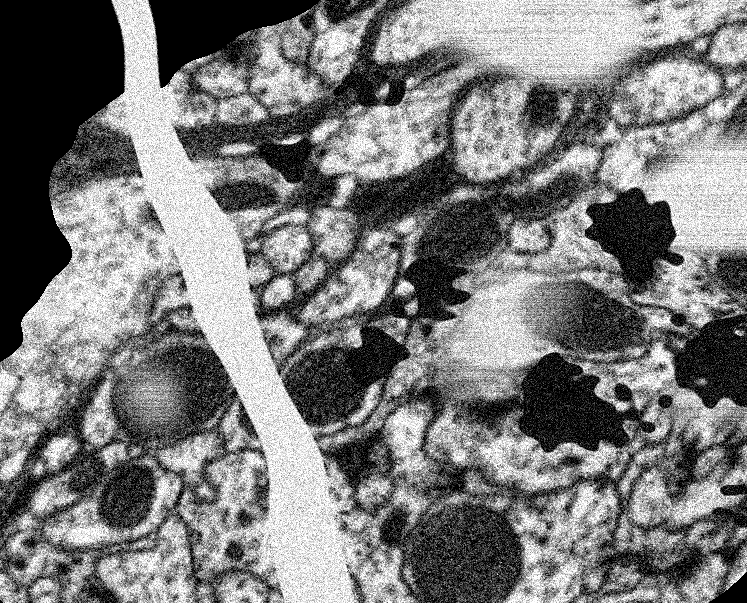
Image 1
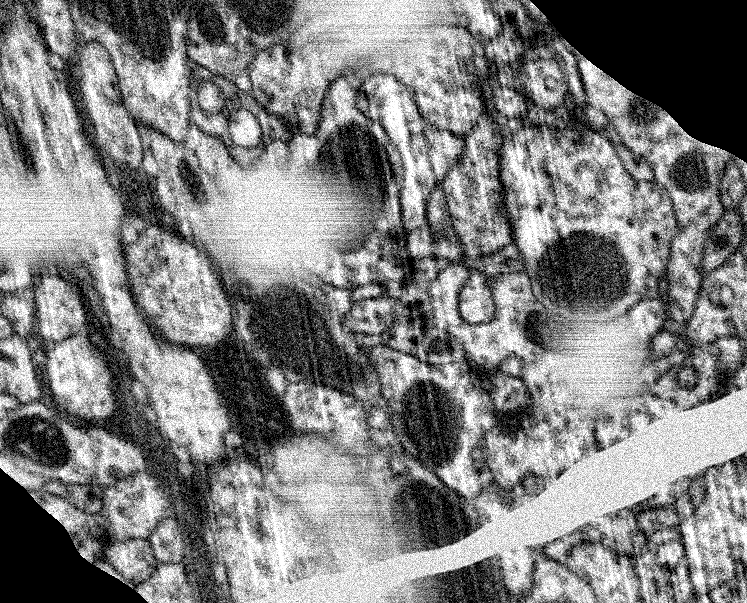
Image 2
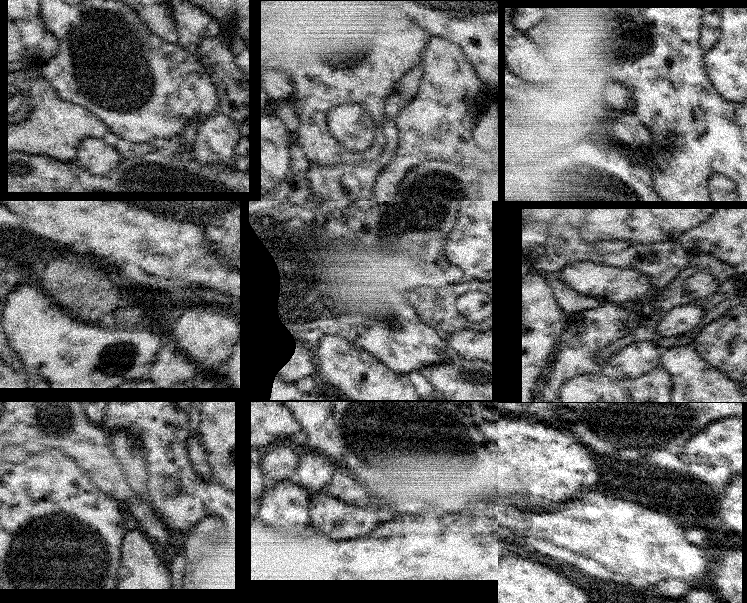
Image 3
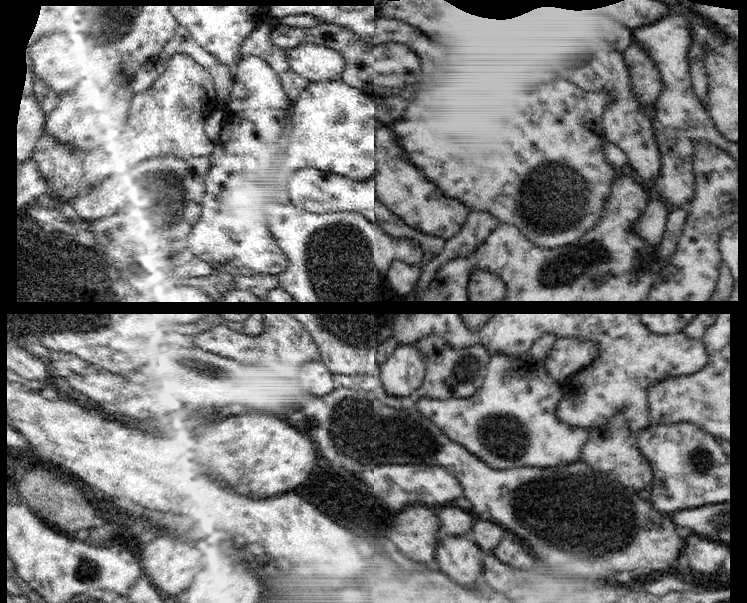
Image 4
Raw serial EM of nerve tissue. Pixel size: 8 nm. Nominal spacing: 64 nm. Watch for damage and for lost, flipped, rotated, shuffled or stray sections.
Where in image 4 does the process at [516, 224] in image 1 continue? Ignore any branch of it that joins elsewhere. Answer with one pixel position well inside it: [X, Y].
[315, 379]

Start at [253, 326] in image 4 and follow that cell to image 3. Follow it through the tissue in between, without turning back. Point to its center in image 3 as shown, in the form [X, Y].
[443, 316]

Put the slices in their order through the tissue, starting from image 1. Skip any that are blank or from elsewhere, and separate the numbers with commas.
1, 3, 2, 4

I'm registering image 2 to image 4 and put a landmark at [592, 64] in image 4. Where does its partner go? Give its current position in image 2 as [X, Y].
[698, 197]

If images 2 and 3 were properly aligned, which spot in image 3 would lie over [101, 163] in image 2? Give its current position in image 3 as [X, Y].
[161, 209]

